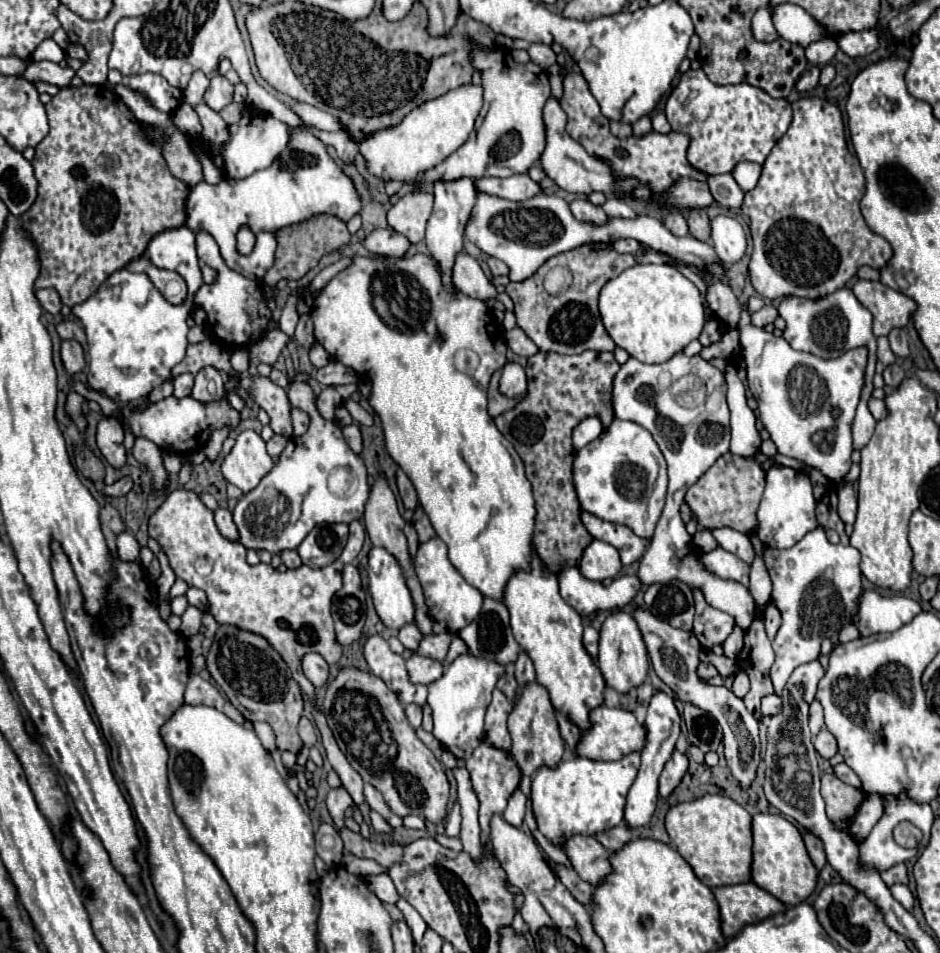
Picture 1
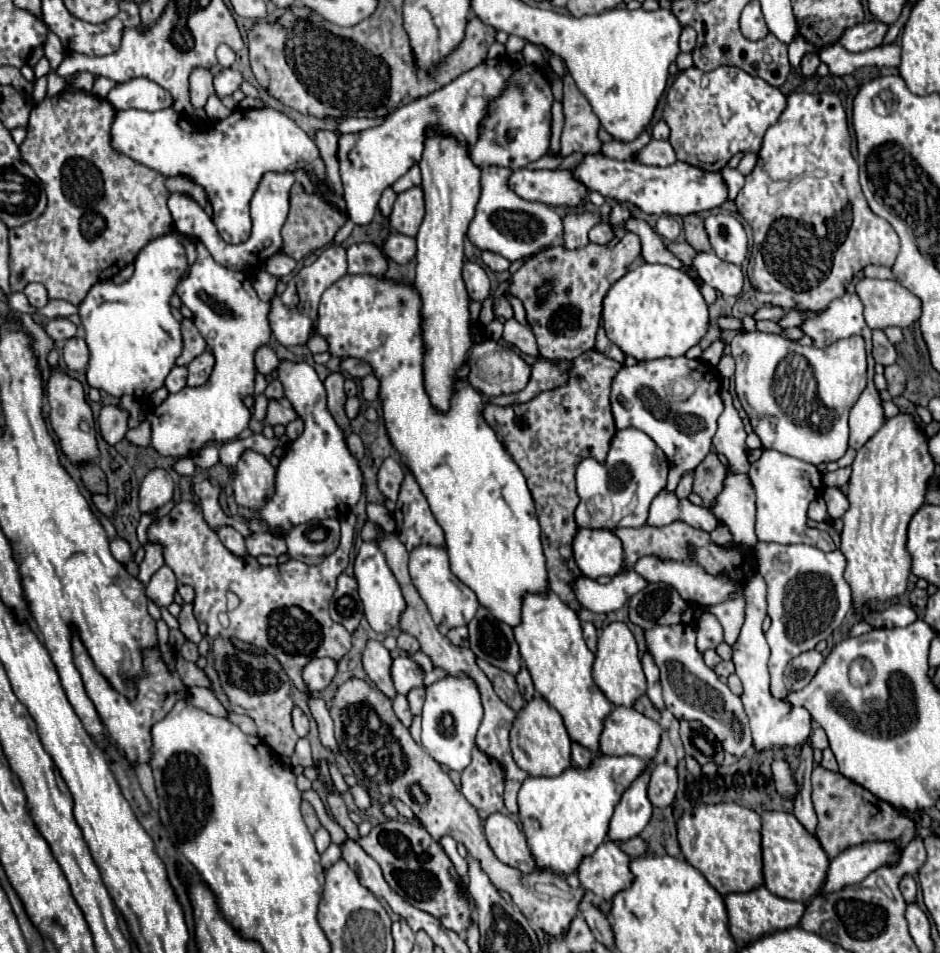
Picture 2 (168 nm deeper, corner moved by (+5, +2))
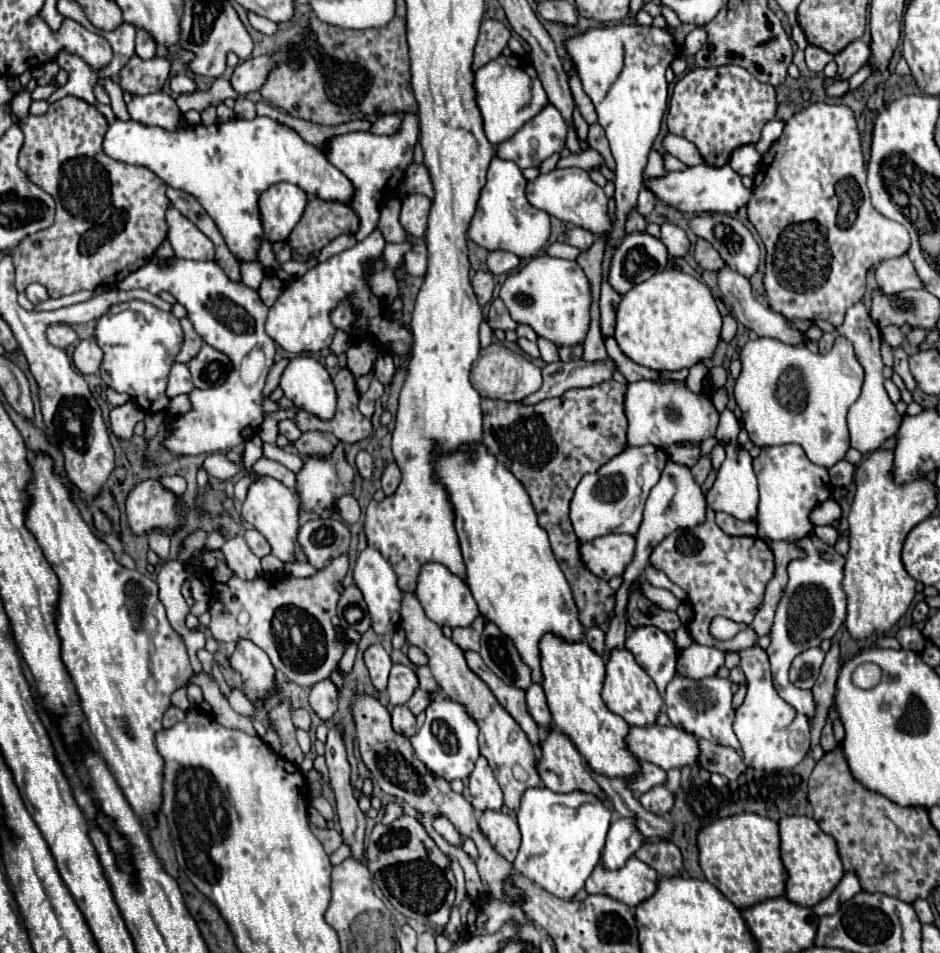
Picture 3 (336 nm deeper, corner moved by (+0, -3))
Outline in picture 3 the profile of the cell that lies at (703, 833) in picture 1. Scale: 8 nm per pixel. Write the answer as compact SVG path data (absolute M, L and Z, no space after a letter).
M738 814L722 818L698 834L700 866L710 884L714 884L738 910L760 904L768 898L786 894L786 868L780 858L778 824L758 814Z

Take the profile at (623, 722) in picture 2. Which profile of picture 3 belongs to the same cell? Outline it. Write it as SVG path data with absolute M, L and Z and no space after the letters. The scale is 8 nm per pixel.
M632 726L626 744L642 762L652 762L664 770L694 766L700 756L698 738L674 726Z

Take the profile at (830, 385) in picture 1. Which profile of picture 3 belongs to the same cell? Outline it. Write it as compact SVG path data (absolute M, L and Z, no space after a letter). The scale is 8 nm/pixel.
M772 338L748 340L740 352L742 372L734 386L734 398L742 410L744 428L754 446L778 446L800 444L806 456L824 468L844 460L850 448L850 434L846 428L848 408L856 402L862 388L862 366L854 358L854 348L846 338L836 338L834 348L828 354L812 354L806 346L788 346Z

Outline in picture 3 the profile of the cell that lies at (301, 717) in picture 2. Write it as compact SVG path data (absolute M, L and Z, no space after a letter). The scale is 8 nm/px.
M304 708L292 710L292 722L294 722L294 726L296 726L296 728L308 730L308 728L310 728L310 714L308 714Z

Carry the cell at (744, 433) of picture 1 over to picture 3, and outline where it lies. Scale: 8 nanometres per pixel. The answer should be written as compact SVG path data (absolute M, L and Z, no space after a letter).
M724 410L720 414L720 424L718 424L718 430L716 430L714 436L724 446L726 460L722 462L722 466L718 470L718 478L716 478L714 486L706 494L706 502L708 502L708 508L712 508L714 512L722 510L726 514L732 514L738 520L754 520L758 516L756 514L756 506L758 506L758 484L756 484L756 474L752 470L752 456L748 454L748 450L744 450L736 442L738 432L740 432L740 426L738 426L736 416L730 410Z

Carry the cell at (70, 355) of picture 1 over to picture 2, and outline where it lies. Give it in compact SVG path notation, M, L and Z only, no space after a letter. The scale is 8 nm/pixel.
M73 337L65 341L63 347L63 361L71 371L83 371L89 361L89 349L81 337Z

